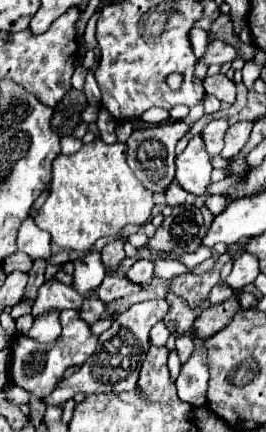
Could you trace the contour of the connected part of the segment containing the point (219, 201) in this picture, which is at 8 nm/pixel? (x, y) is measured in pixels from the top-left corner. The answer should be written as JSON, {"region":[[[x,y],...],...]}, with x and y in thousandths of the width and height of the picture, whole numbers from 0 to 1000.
{"region":[[[816,449],[816,454],[778,454],[778,463],[771,463],[771,472],[778,472],[778,481],[801,491],[801,500],[816,500],[861,468],[853,468],[853,458],[846,454],[831,454],[831,449]]]}

